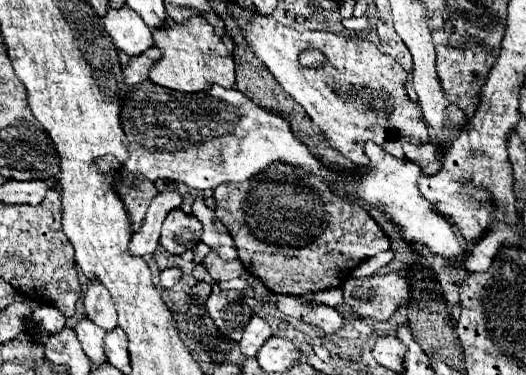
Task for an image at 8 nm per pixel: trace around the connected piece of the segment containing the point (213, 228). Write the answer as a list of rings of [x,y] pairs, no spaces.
[[[196,199],[192,205],[192,213],[198,217],[198,221],[202,223],[204,231],[202,231],[202,241],[212,247],[222,259],[236,259],[236,247],[234,241],[228,233],[228,229],[216,219],[214,211],[208,209],[204,205],[204,199]]]

